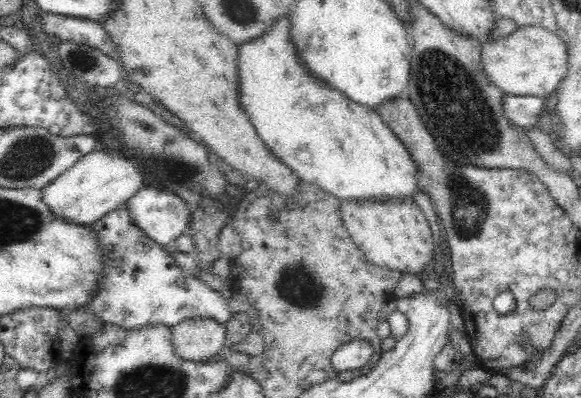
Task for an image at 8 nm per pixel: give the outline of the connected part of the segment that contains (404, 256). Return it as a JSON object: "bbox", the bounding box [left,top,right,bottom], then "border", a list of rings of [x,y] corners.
{"bbox":[339,198,437,275],"border":[[[413,198],[402,201],[340,199],[339,208],[340,221],[343,222],[343,228],[348,232],[352,243],[376,266],[420,275],[430,264],[437,247],[437,233],[431,227],[432,220],[425,216]]]}

